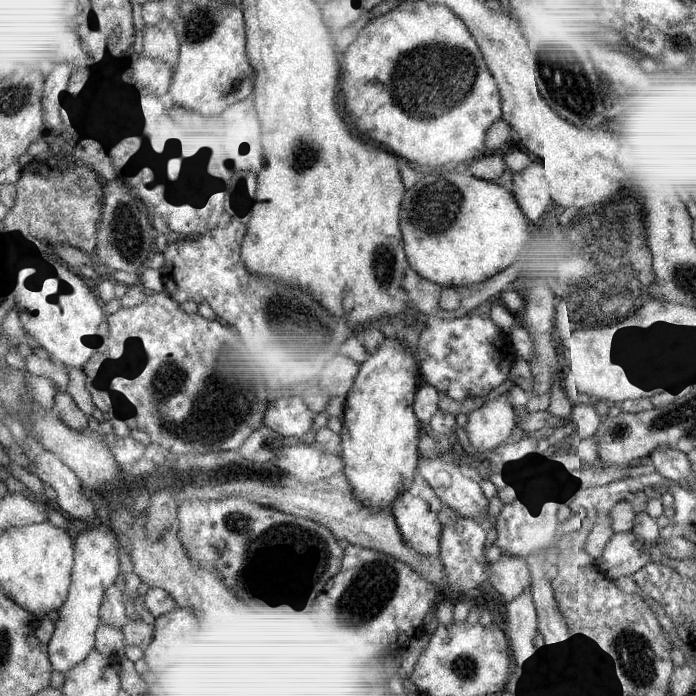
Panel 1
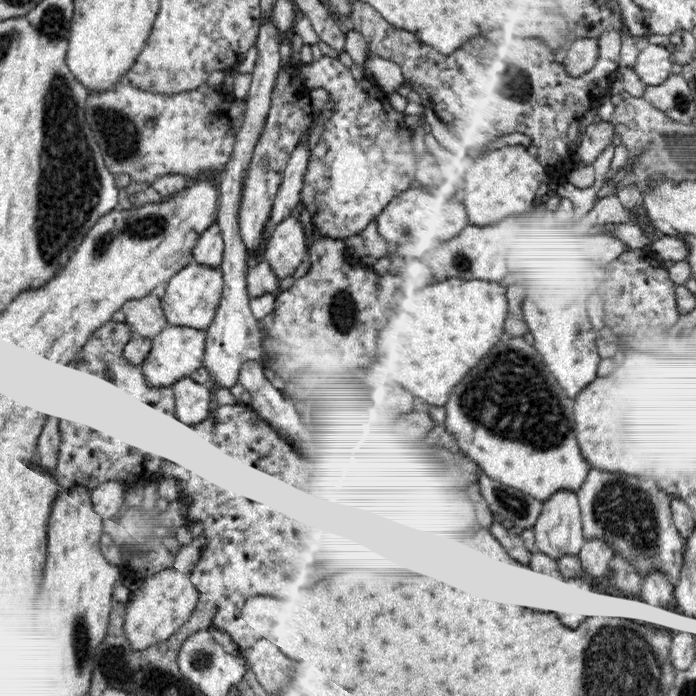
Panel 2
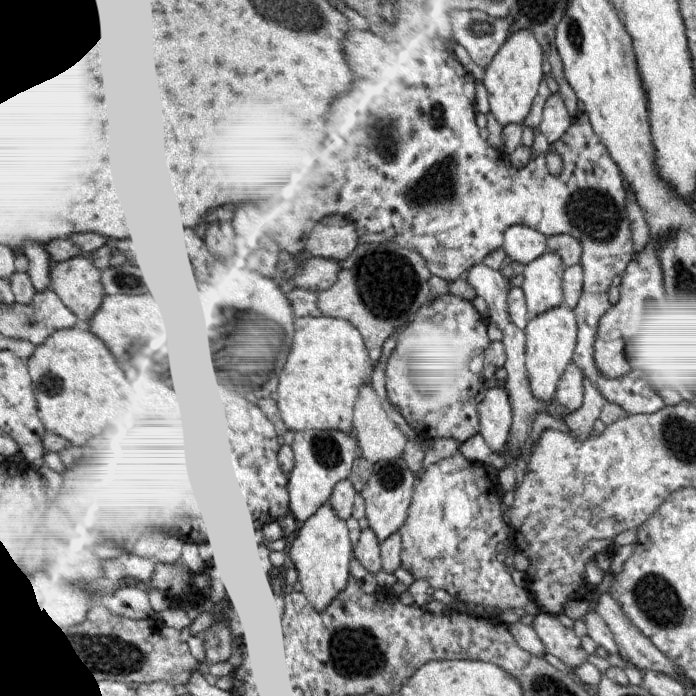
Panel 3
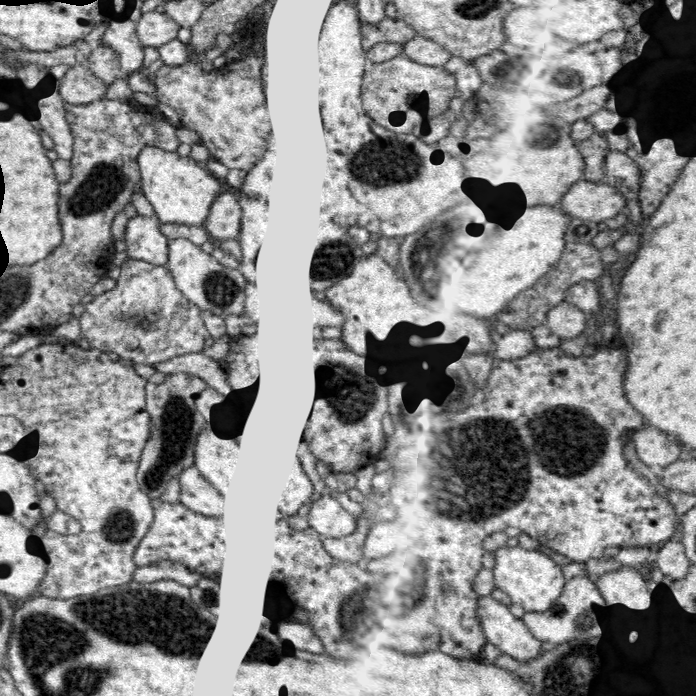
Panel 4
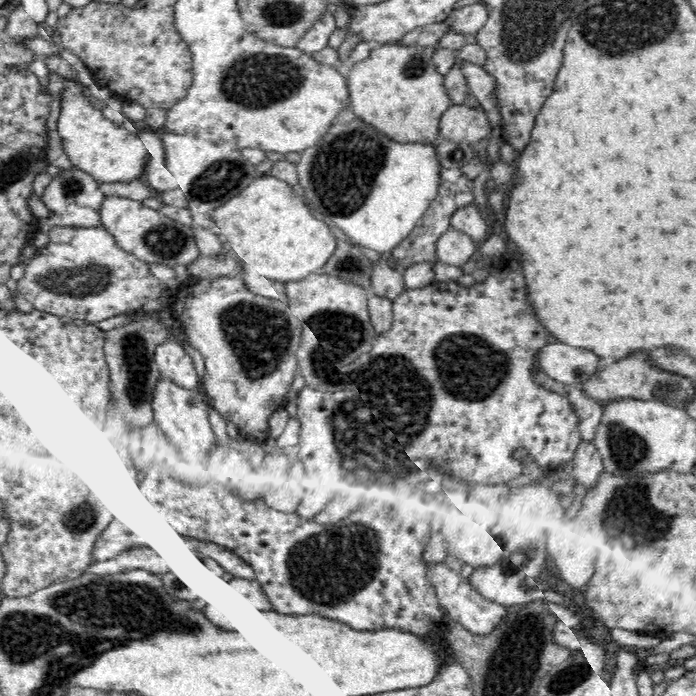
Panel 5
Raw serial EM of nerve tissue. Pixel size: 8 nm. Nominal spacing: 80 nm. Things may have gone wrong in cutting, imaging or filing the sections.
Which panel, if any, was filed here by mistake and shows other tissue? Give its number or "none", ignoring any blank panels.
1

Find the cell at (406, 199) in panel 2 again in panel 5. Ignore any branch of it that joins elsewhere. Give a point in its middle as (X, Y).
(149, 235)

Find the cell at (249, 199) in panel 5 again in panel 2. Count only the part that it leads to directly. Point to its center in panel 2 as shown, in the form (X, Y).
(452, 326)

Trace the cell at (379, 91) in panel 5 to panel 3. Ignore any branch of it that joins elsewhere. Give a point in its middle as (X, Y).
(79, 386)

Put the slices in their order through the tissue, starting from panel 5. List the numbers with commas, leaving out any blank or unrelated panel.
5, 4, 3, 2

